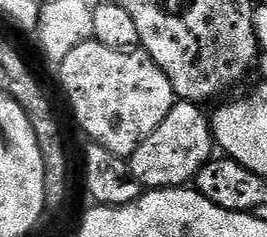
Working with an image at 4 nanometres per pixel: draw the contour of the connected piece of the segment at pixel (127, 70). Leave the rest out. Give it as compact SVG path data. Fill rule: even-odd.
M94 38L88 39L83 45L71 49L67 57L63 57L59 71L61 87L73 106L73 115L78 125L90 135L88 138L92 142L102 143L108 151L122 157L132 155L143 141L147 141L147 137L151 137L151 133L155 133L155 129L159 129L159 125L163 125L163 117L171 113L175 102L173 86L167 73L163 73L155 60L141 49L108 47Z

